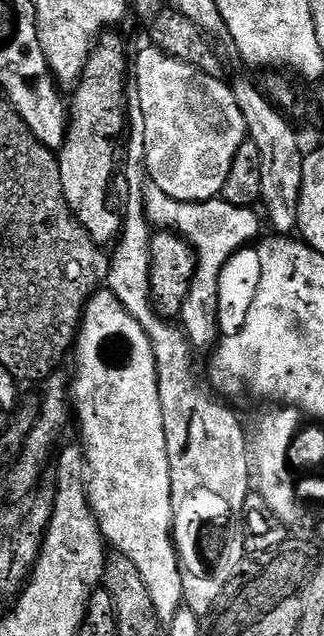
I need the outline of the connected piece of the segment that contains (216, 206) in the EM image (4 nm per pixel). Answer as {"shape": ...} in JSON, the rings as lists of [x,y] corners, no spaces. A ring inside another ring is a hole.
{"shape":[[[150,185],[145,191],[145,215],[154,227],[181,235],[194,248],[197,268],[190,279],[189,300],[186,303],[183,329],[194,349],[212,349],[221,330],[218,292],[221,272],[234,253],[248,247],[259,237],[261,222],[252,207],[237,206],[224,198],[215,197],[203,202],[180,202],[170,193]]]}

